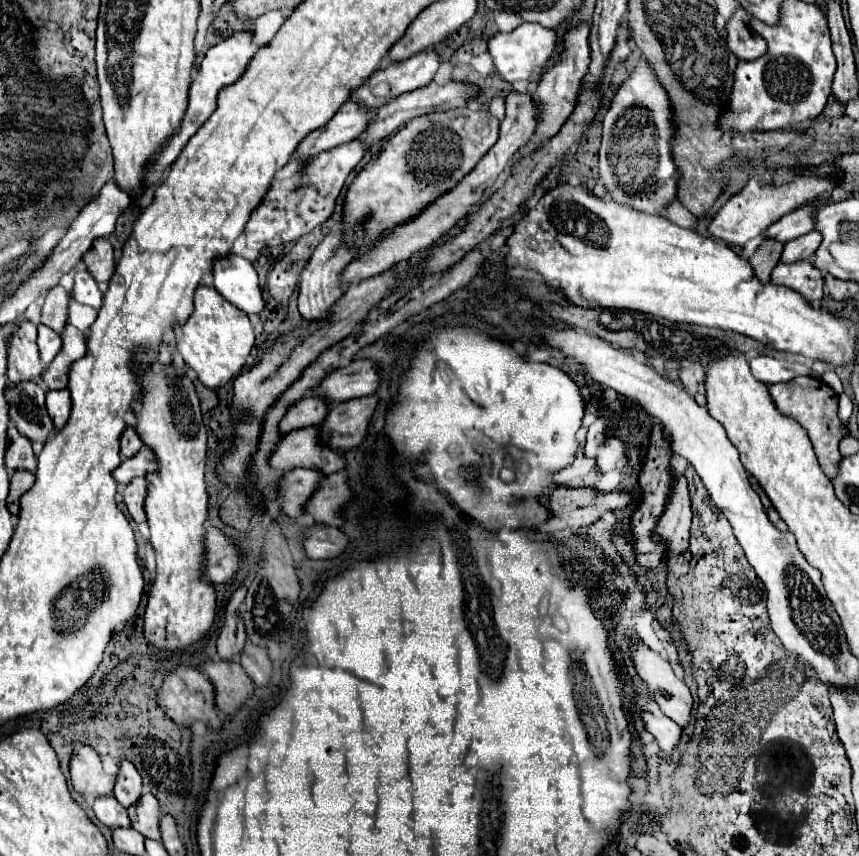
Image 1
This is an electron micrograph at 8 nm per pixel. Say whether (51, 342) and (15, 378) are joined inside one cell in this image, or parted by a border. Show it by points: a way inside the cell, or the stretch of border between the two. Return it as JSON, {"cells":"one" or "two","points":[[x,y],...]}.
{"cells":"two","points":[[37,327],[37,343],[40,358],[43,367],[45,368]]}

